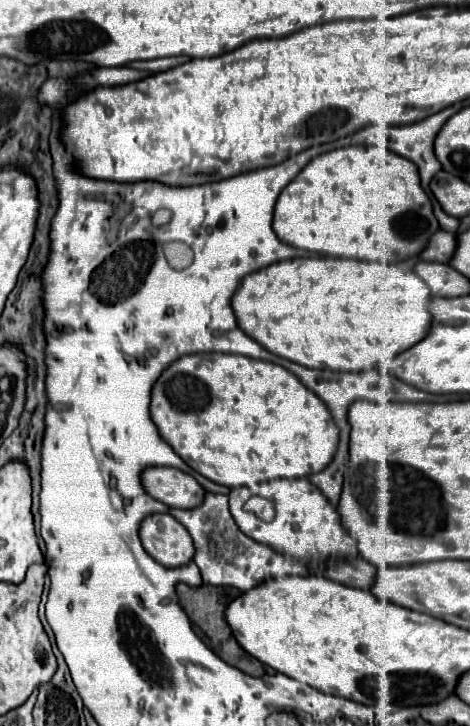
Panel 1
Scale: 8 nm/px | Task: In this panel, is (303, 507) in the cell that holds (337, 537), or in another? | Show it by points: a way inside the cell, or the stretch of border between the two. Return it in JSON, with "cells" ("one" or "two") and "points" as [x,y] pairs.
{"cells":"one","points":[[336,528],[319,529],[312,516]]}

